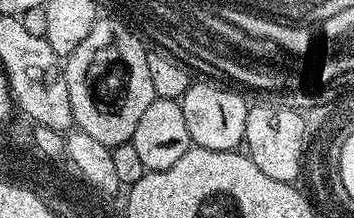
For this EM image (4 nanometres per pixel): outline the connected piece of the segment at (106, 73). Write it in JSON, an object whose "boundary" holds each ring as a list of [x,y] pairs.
{"boundary":[[[98,18],[91,33],[79,41],[79,46],[63,63],[76,130],[95,137],[95,141],[111,149],[132,140],[147,105],[151,105],[155,97],[151,72],[147,70],[146,44],[141,44],[142,36],[125,23]]]}

